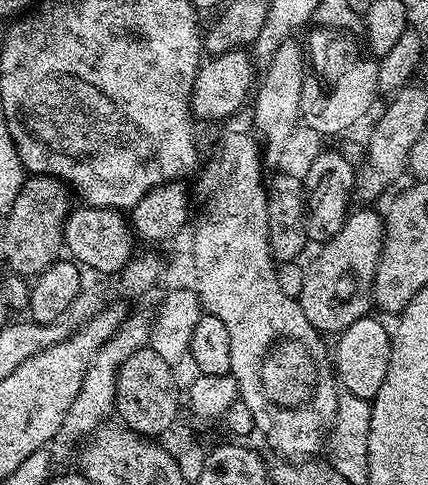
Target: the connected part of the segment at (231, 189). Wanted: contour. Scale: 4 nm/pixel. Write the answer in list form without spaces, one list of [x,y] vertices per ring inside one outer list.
[[[244,145],[236,153],[236,158],[232,161],[232,170],[227,170],[226,183],[221,184],[218,192],[213,194],[206,204],[203,206],[204,214],[200,217],[200,222],[196,225],[196,234],[192,237],[192,269],[196,272],[196,282],[194,288],[196,294],[200,297],[200,304],[204,313],[214,315],[218,319],[222,319],[222,324],[226,326],[226,331],[230,334],[230,363],[232,364],[231,375],[237,380],[239,389],[239,400],[246,403],[246,407],[250,407],[250,411],[254,415],[254,423],[256,424],[256,433],[264,436],[268,440],[268,445],[274,452],[280,453],[284,459],[312,459],[317,456],[316,453],[325,448],[326,430],[331,426],[336,408],[338,407],[338,378],[334,372],[333,358],[330,356],[330,349],[324,346],[325,338],[310,323],[310,319],[306,319],[306,315],[302,311],[299,300],[282,292],[282,287],[278,287],[278,275],[276,274],[277,262],[270,251],[270,243],[268,242],[268,191],[266,188],[266,166],[262,160],[262,153],[259,148],[256,149],[252,145]]]

